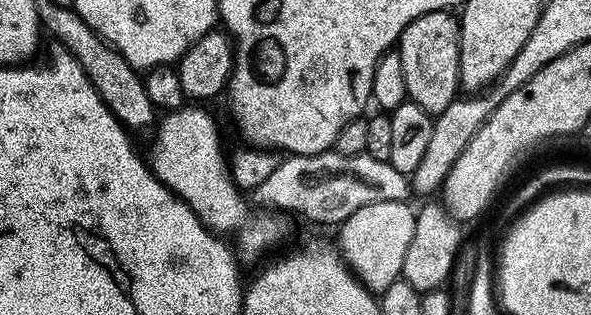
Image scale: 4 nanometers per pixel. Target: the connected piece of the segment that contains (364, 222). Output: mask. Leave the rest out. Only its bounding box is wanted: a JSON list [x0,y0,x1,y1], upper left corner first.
[337,198,416,294]

